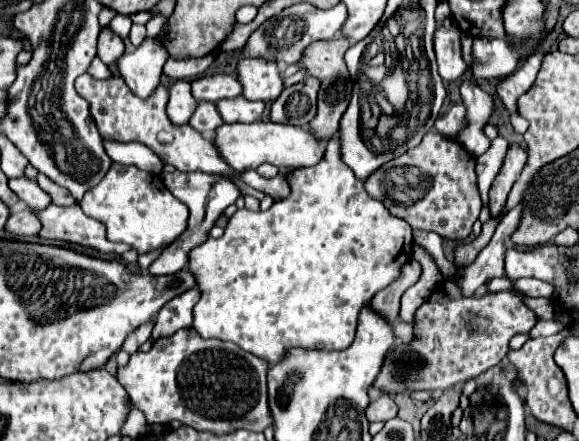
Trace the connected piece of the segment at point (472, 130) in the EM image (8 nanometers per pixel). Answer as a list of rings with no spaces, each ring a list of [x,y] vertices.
[[[464,79],[460,85],[462,103],[466,105],[466,119],[464,127],[458,133],[456,141],[472,155],[482,155],[490,149],[490,139],[484,135],[484,127],[492,117],[492,99],[490,97],[474,97],[474,83],[470,79]]]

